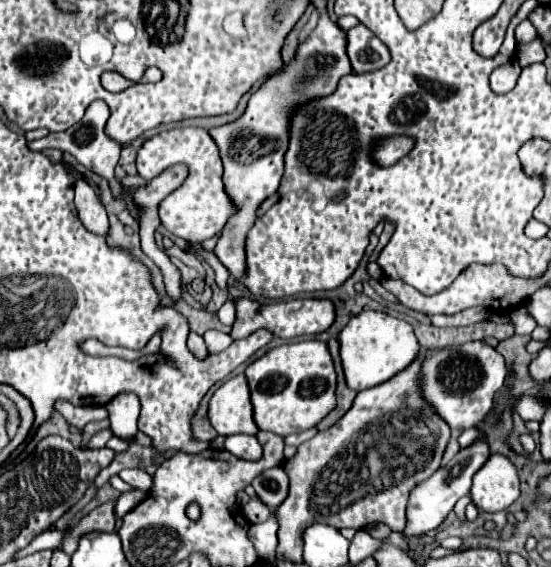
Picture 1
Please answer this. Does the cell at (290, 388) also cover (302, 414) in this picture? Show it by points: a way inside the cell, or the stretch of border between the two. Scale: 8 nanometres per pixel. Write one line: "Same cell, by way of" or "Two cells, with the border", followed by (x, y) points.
Same cell, by way of (292, 403)

